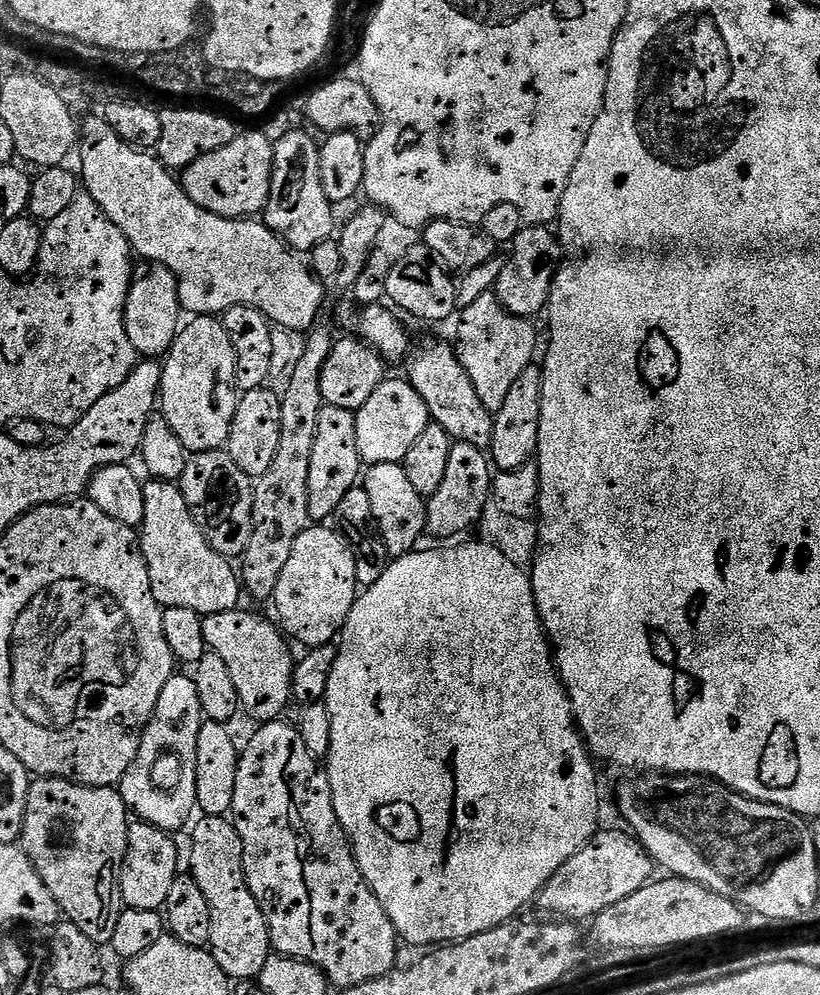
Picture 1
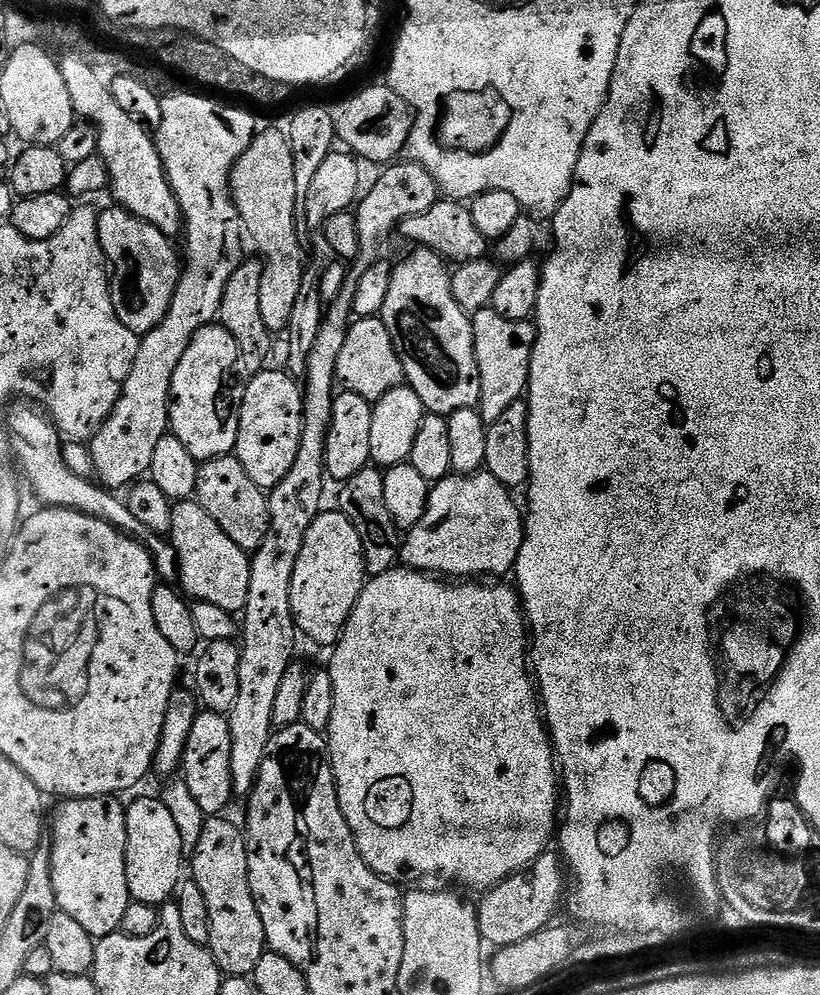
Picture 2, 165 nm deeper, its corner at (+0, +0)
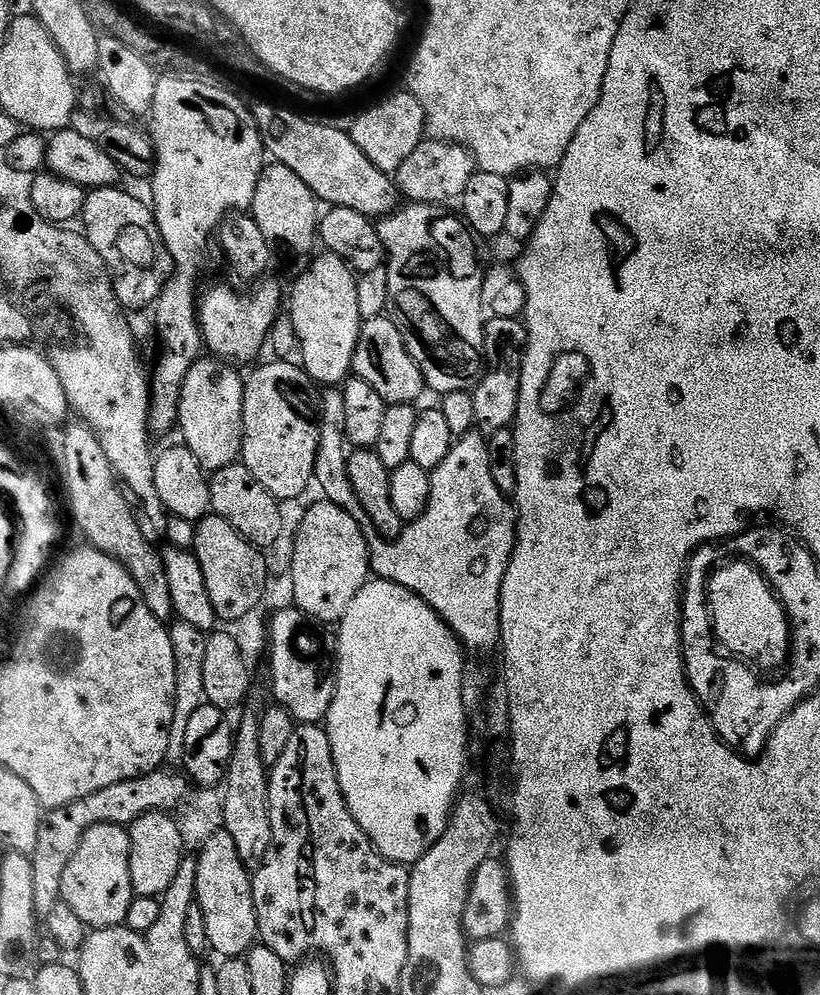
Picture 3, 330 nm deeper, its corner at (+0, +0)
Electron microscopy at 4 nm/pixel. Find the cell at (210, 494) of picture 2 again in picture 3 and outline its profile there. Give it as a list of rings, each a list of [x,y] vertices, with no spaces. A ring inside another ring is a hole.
[[[237,462],[226,466],[222,470],[211,473],[208,485],[210,486],[211,511],[215,515],[226,518],[242,538],[246,538],[261,550],[268,548],[276,541],[281,531],[281,515],[279,514],[280,501],[250,474],[250,470],[243,462]]]

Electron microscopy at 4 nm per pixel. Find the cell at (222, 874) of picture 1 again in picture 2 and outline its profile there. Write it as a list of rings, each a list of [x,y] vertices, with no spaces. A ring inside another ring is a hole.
[[[205,819],[202,838],[198,838],[198,846],[190,857],[190,876],[196,881],[198,890],[202,890],[210,910],[210,938],[206,947],[216,959],[216,965],[225,977],[251,977],[254,966],[258,966],[266,951],[266,930],[248,881],[245,833],[224,819]]]

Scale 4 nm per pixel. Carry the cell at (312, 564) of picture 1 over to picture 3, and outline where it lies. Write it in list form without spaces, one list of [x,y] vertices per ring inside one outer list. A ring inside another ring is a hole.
[[[330,503],[316,504],[298,530],[292,560],[295,607],[332,626],[350,610],[350,602],[370,579],[368,543],[354,518]]]

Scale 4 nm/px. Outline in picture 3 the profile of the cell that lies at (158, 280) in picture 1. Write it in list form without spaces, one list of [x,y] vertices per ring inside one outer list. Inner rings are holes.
[[[113,186],[110,188],[93,188],[84,197],[84,220],[83,235],[98,250],[101,260],[106,265],[107,275],[112,281],[112,295],[121,309],[148,308],[151,309],[156,299],[162,294],[168,279],[172,277],[173,263],[170,250],[166,250],[166,242],[156,225],[156,213],[147,203],[144,204],[136,196],[123,192],[123,187]]]

